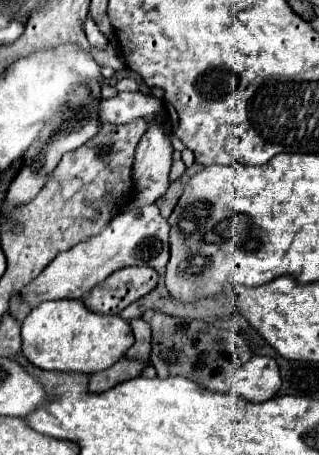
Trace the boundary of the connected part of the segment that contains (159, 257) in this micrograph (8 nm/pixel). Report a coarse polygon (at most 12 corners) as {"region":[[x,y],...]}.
{"region":[[157,205],[131,209],[59,253],[21,297],[81,299],[131,265],[163,273],[169,229]]}

